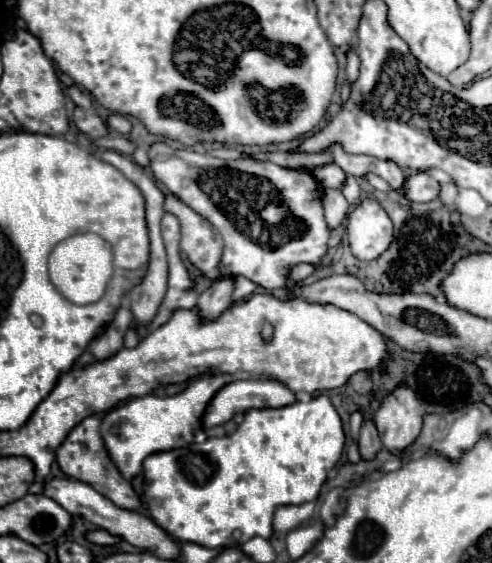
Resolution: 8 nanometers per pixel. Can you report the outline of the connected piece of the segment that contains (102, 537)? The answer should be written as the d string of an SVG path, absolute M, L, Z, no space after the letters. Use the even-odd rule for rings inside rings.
M94 530L94 532L88 534L88 540L94 542L94 544L100 544L100 546L114 546L114 544L118 544L122 538L112 536L112 534L106 532L106 530Z

